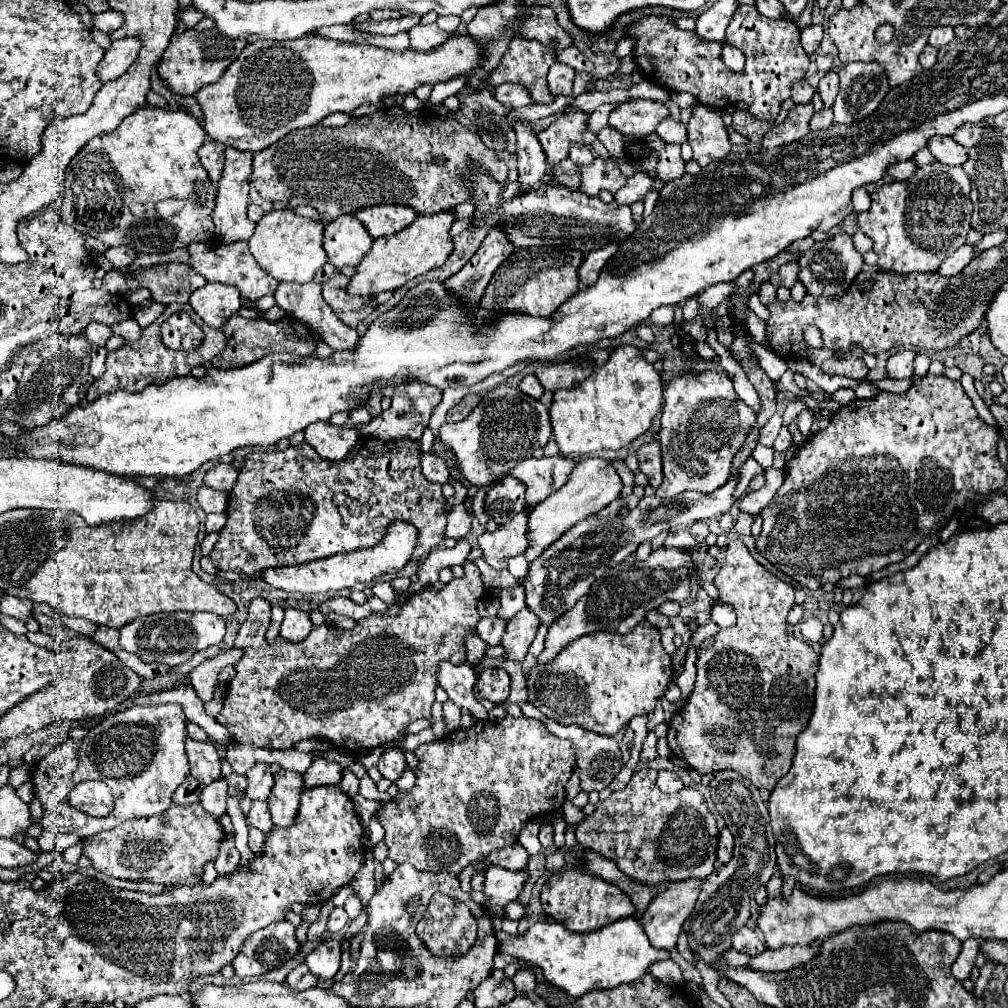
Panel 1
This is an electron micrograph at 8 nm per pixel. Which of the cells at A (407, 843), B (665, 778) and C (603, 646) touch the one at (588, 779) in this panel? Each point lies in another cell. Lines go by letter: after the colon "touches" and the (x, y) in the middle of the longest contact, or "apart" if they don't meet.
A: touches (556, 735)
B: apart
C: touches (568, 723)

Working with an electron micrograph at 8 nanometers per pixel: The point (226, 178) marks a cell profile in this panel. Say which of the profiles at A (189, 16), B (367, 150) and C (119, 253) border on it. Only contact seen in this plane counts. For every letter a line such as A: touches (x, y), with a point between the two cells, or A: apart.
A: apart
B: touches (252, 169)
C: apart

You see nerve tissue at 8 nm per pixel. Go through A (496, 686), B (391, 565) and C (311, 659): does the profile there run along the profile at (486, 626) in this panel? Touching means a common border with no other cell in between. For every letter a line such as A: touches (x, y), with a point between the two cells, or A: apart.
A: apart
B: apart
C: touches (476, 625)

